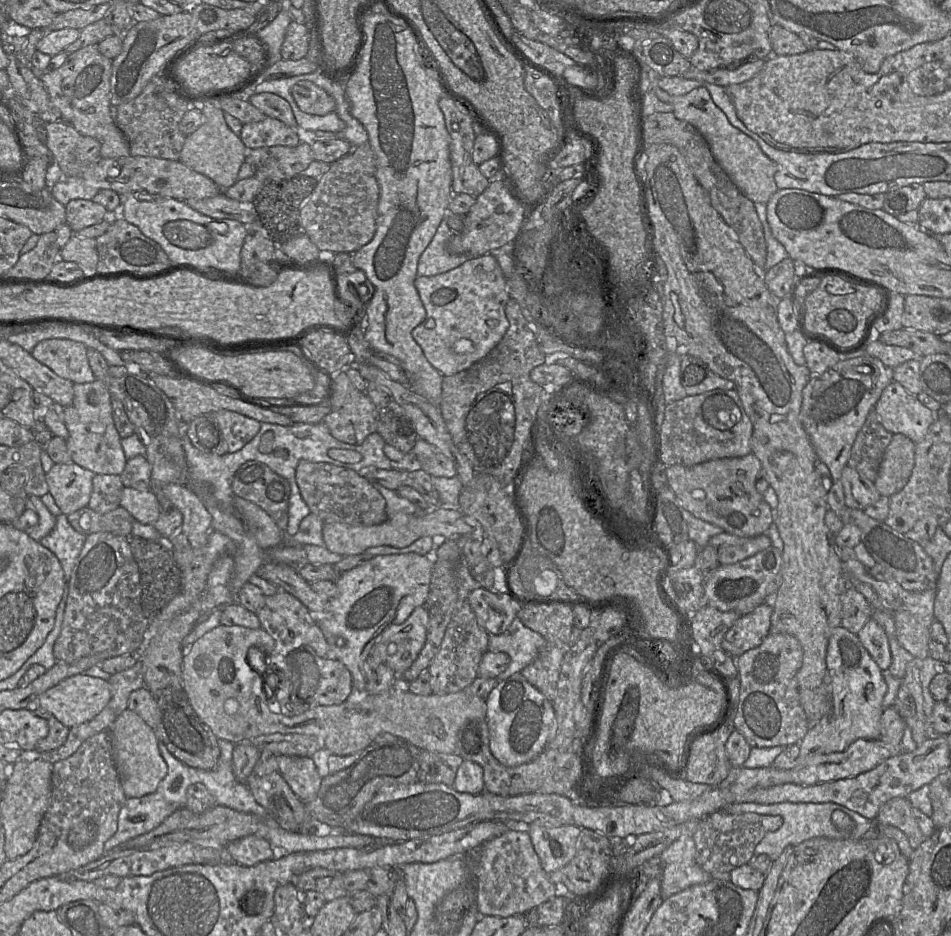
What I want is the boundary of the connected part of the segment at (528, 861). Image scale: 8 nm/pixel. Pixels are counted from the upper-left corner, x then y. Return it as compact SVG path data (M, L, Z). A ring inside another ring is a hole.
M507 830L479 848L477 909L483 916L526 914L553 898L555 884L541 866L528 832Z

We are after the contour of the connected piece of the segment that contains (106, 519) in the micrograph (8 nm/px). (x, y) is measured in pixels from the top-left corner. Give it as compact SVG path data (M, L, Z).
M87 506L68 514L67 519L77 532L86 536L97 532L109 532L130 537L133 522L136 521L121 506L107 513L98 513Z

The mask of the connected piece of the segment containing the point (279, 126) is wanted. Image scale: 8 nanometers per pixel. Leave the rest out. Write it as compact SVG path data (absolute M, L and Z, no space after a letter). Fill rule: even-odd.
M266 116L260 122L243 124L240 139L248 149L271 146L295 147L302 140L302 130L294 130L282 121Z

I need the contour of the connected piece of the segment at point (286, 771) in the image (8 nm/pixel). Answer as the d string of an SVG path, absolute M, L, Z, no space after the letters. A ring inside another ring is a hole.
M277 756L279 772L293 792L304 802L316 796L322 777L311 757Z

